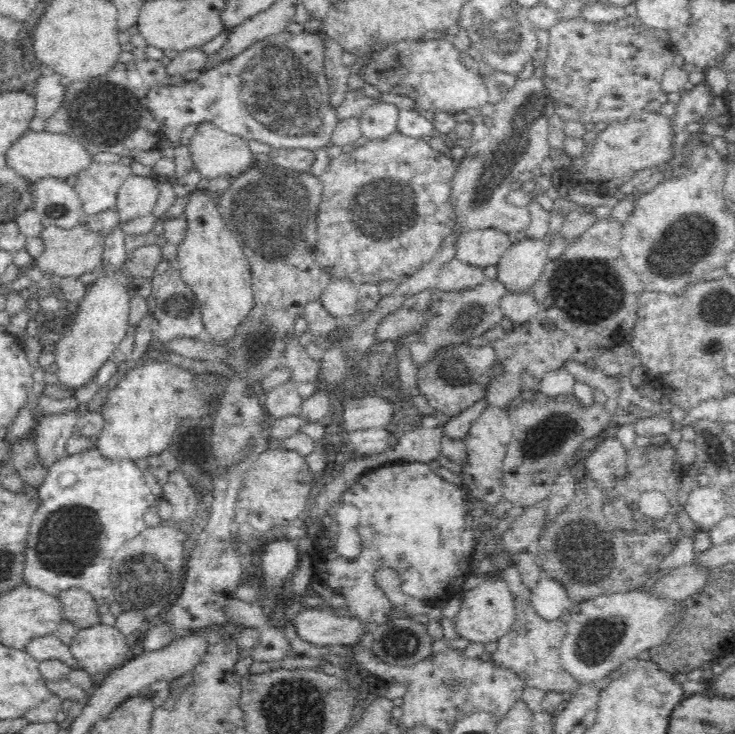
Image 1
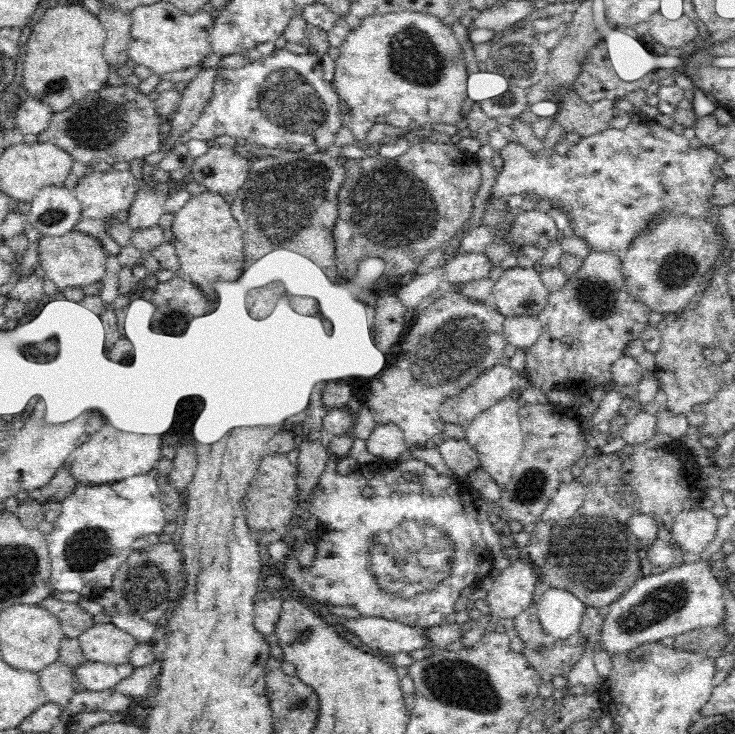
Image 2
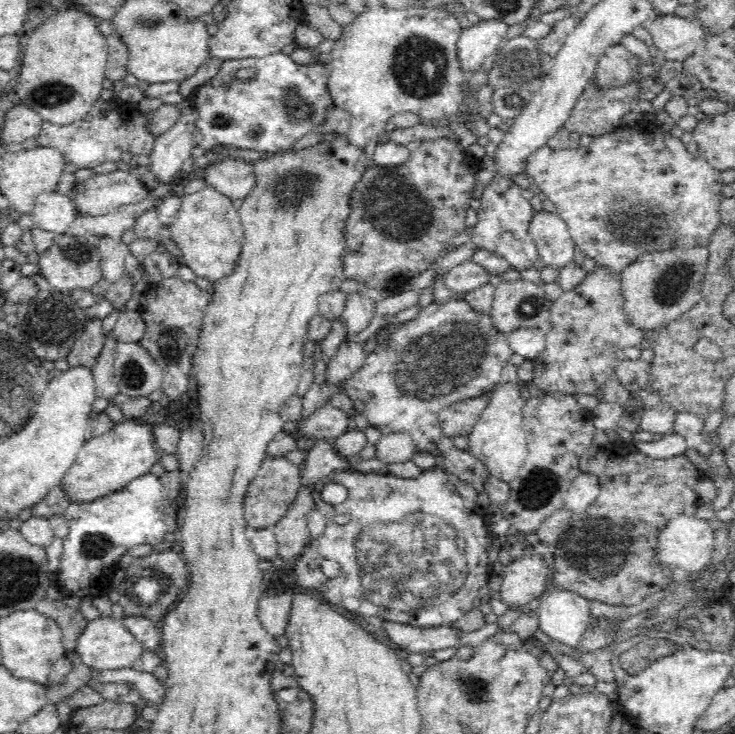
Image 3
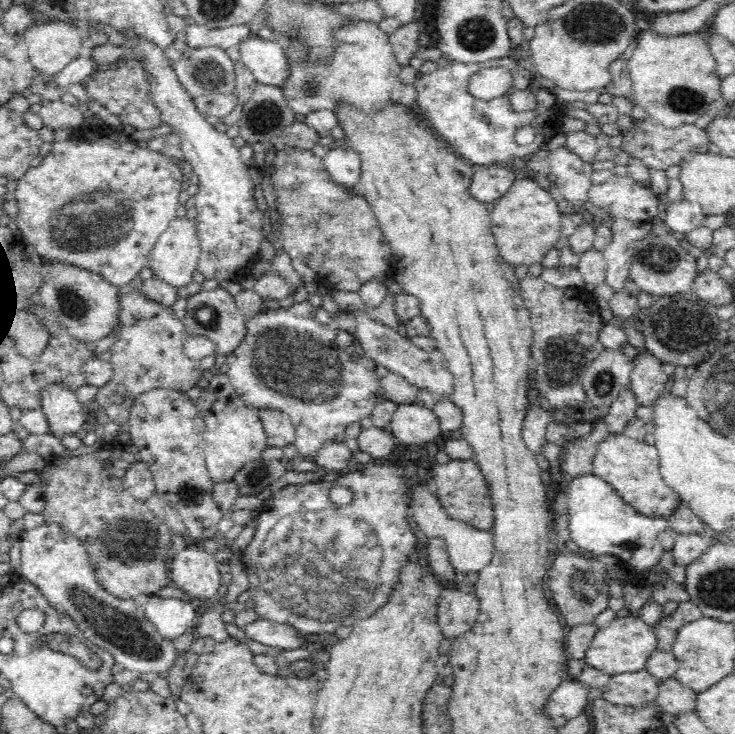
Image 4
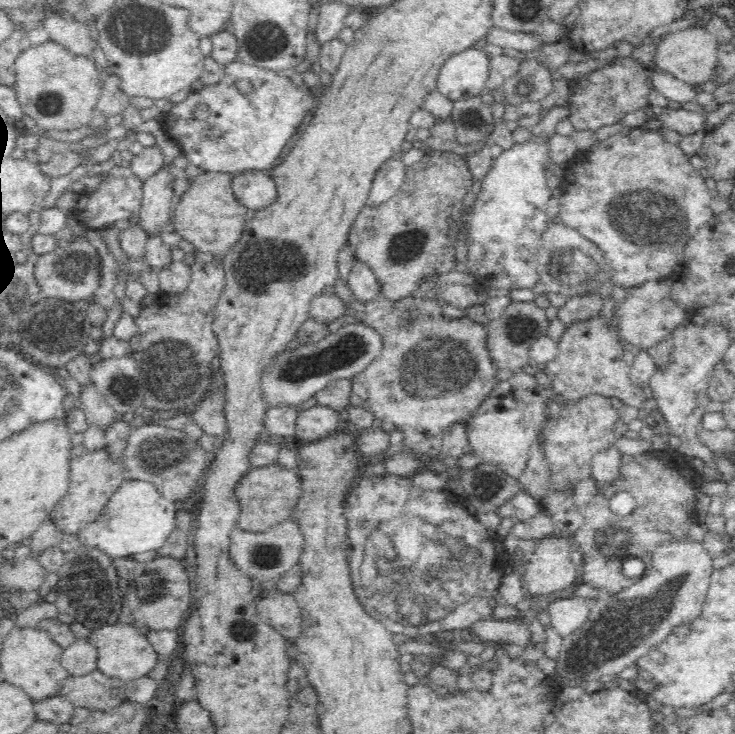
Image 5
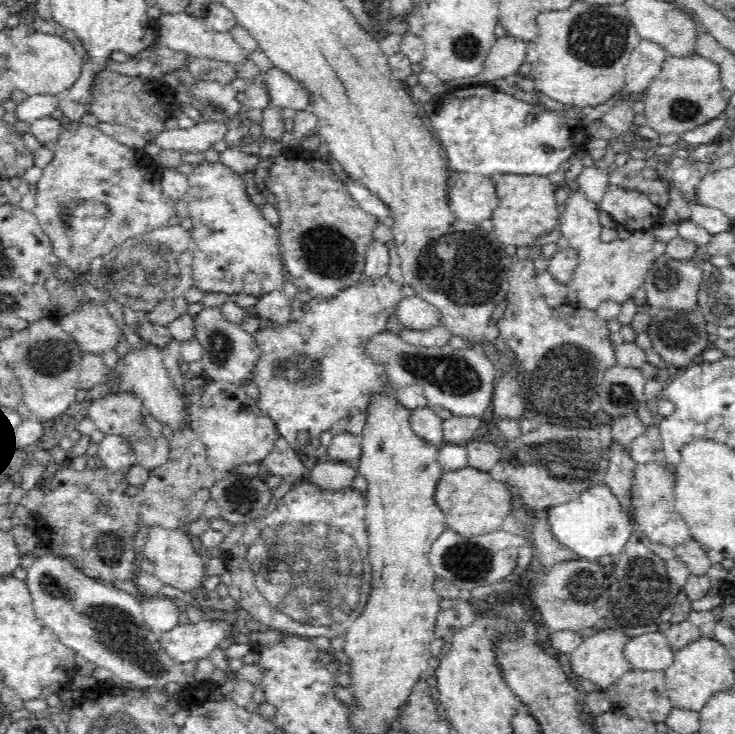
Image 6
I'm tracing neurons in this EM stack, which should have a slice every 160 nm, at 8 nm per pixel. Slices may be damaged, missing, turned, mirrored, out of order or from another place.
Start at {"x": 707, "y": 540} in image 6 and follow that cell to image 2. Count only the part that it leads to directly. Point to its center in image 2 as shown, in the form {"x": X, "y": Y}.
{"x": 22, "y": 464}

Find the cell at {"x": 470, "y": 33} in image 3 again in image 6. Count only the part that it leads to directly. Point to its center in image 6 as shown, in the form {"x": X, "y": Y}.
{"x": 284, "y": 93}

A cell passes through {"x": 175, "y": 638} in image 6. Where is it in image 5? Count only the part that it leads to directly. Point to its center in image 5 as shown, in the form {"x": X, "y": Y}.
{"x": 504, "y": 632}

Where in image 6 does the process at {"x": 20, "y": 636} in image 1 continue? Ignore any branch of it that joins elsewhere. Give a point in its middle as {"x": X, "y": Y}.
{"x": 698, "y": 671}

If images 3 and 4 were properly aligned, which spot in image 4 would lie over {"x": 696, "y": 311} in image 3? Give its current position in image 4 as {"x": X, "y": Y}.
{"x": 38, "y": 311}

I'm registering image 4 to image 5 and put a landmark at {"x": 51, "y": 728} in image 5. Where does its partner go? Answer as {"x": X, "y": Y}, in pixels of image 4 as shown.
{"x": 683, "y": 728}

